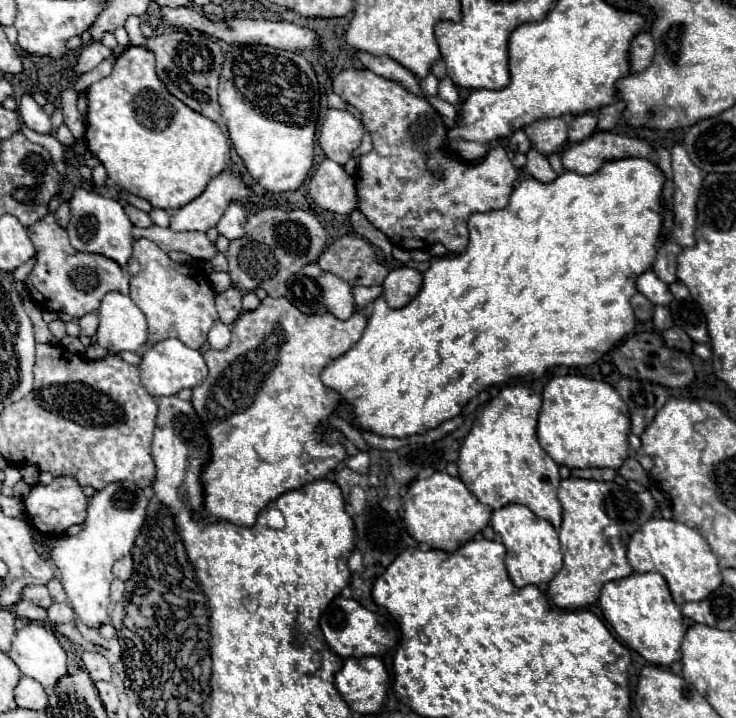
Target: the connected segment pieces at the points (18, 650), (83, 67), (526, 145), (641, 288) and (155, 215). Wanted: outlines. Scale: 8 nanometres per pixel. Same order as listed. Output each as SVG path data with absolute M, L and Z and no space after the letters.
M36 622L16 632L8 654L24 676L34 678L44 688L52 688L56 680L68 672L66 652L58 638Z
M88 44L80 50L78 58L76 58L76 66L74 66L74 74L80 76L84 72L90 72L92 68L96 68L104 58L110 58L112 50L106 48L104 44Z
M516 130L516 132L510 136L508 146L510 146L514 152L524 152L524 154L526 154L526 152L530 150L530 140L528 140L528 136L526 136L524 130Z
M646 270L644 274L638 276L636 288L640 294L644 294L654 304L668 306L672 302L672 292L668 290L668 284L664 284L662 288L662 280L658 280L658 276L652 270Z
M152 208L152 210L148 212L148 216L150 216L150 218L152 218L152 222L154 222L156 226L160 226L160 228L166 228L166 226L170 224L170 216L168 216L168 212L166 212L166 210Z

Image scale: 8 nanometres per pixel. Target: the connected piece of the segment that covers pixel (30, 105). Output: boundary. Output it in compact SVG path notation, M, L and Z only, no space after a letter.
M24 94L20 104L18 104L18 114L22 118L22 122L32 128L34 132L40 134L48 134L52 130L50 126L50 116L44 112L44 108L40 104L34 102L34 98L30 94Z

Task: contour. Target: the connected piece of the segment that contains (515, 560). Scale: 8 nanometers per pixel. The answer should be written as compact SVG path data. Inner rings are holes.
M522 504L504 506L500 510L494 510L490 524L494 532L500 536L502 544L506 546L506 570L514 586L524 588L528 584L550 582L562 568L564 556L560 550L558 530L550 522L538 518L530 508Z

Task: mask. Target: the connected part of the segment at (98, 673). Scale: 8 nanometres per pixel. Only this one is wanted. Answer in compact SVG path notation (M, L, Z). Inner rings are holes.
M84 650L80 654L80 658L82 658L82 664L84 664L84 668L88 670L88 674L90 674L90 678L94 682L98 682L98 680L110 680L112 672L110 672L108 658L104 654L100 654L96 650Z

